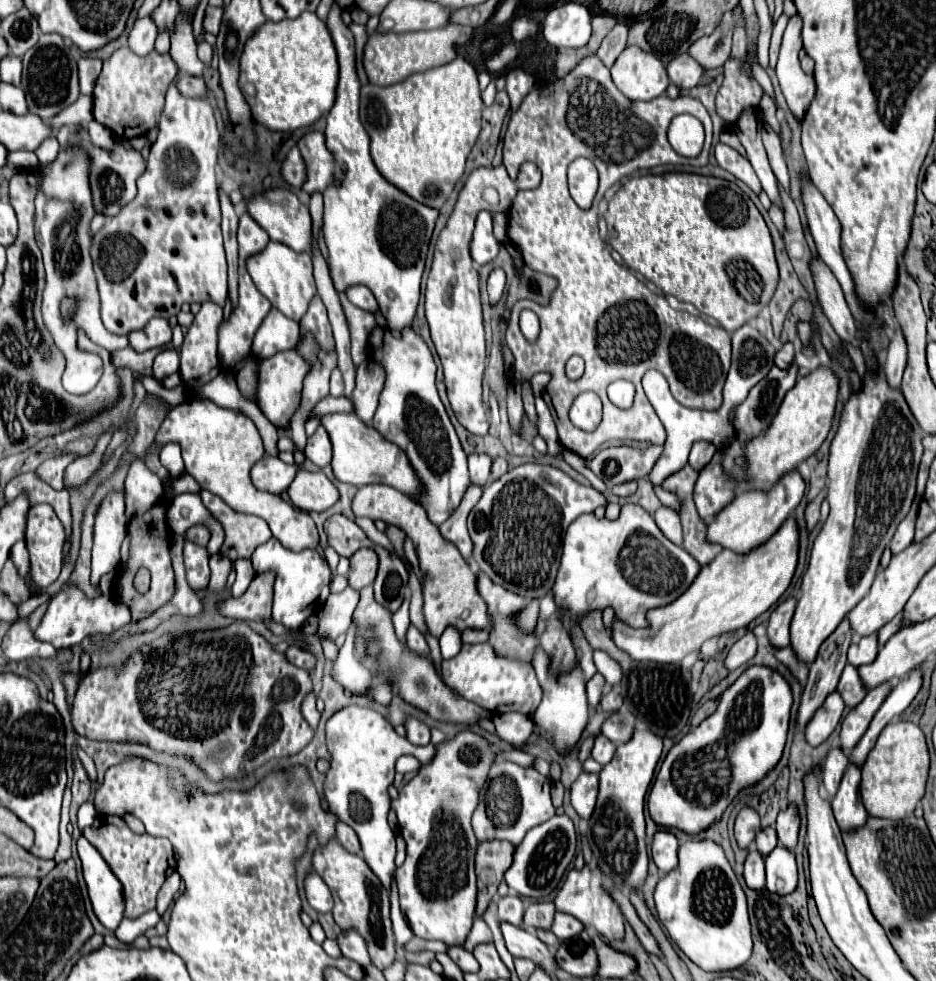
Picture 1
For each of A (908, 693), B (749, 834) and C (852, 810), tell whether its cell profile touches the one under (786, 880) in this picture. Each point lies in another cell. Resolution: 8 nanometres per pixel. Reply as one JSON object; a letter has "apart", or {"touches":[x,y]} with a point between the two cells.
{"A":"apart","B":"apart","C":"apart"}

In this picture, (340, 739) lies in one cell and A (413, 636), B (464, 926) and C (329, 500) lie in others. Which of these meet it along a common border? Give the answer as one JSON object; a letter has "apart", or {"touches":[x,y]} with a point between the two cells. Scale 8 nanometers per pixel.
{"A":"apart","B":{"touches":[432,757]},"C":"apart"}

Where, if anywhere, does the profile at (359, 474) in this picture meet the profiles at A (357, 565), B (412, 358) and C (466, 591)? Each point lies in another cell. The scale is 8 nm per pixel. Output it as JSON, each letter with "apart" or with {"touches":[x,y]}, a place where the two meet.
{"A":"apart","B":{"touches":[406,456]},"C":{"touches":[391,486]}}

